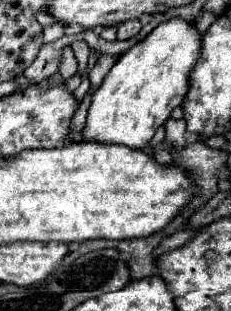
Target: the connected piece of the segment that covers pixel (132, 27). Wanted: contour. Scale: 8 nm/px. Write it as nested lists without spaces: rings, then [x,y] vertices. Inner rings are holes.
[[[132,20],[132,22],[124,22],[118,26],[118,40],[128,40],[128,38],[134,38],[138,32],[140,32],[142,24],[140,20]]]

